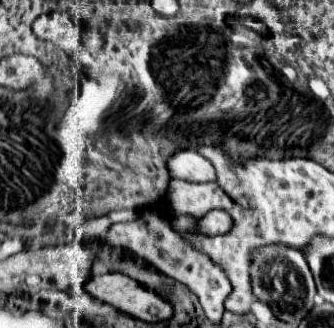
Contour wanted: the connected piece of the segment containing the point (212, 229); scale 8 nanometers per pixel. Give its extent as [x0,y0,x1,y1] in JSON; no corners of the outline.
[200,211,232,235]

